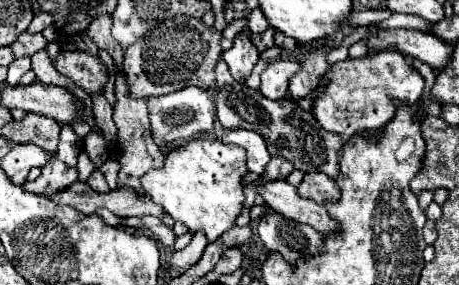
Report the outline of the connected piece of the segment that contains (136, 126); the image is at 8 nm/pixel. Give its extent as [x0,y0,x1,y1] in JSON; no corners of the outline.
[113,73,165,197]

